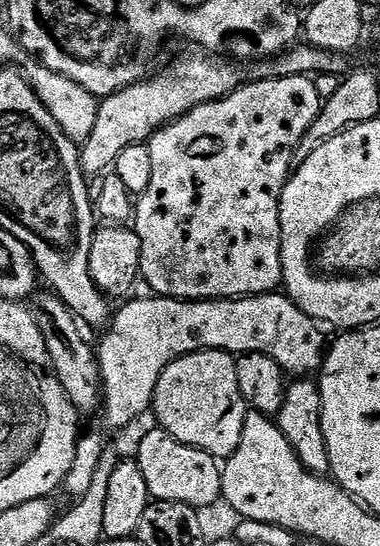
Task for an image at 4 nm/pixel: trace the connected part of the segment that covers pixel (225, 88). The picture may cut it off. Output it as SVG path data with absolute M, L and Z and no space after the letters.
M295 44L289 50L283 50L280 54L275 54L272 58L265 60L254 60L249 63L250 66L245 70L245 65L231 60L226 56L215 56L209 52L194 52L187 58L182 58L179 62L174 62L170 67L159 69L157 73L146 79L145 82L137 82L135 86L124 88L112 96L101 99L98 104L98 115L96 116L96 128L88 136L86 142L80 146L80 161L82 163L82 173L87 176L101 175L109 171L112 164L120 156L124 148L128 148L137 142L145 143L150 137L164 126L169 126L177 118L182 118L192 108L204 104L205 102L214 102L217 98L223 98L225 94L230 94L237 90L245 82L263 82L265 78L287 78L288 76L317 76L319 74L337 74L339 76L347 73L345 54L332 54L329 50L321 50L309 44Z

